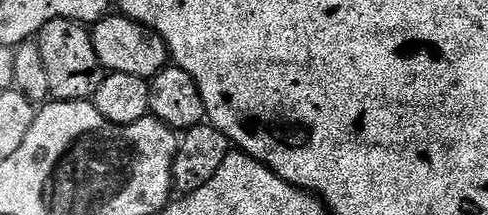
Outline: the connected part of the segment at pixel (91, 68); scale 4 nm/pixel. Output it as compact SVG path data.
M53 19L37 35L41 51L41 63L49 75L49 91L56 101L85 101L94 98L97 87L101 87L105 70L97 59L93 47L92 30L86 25L69 19Z

